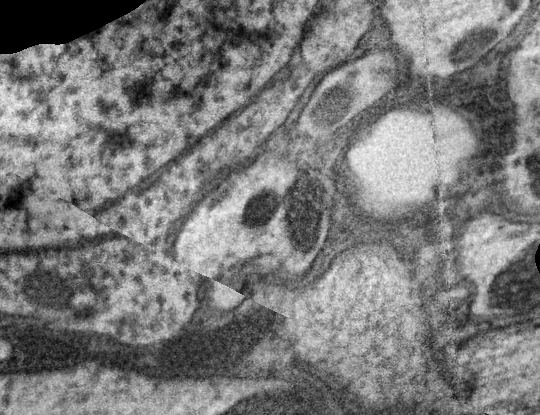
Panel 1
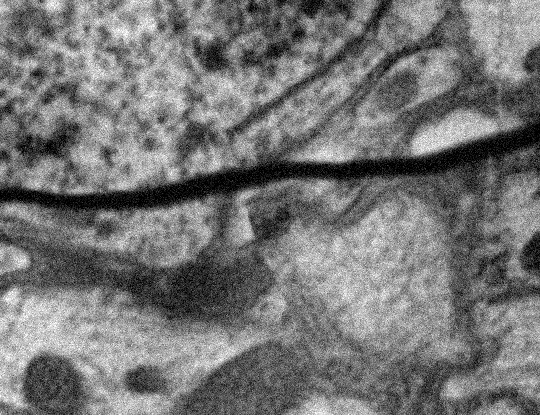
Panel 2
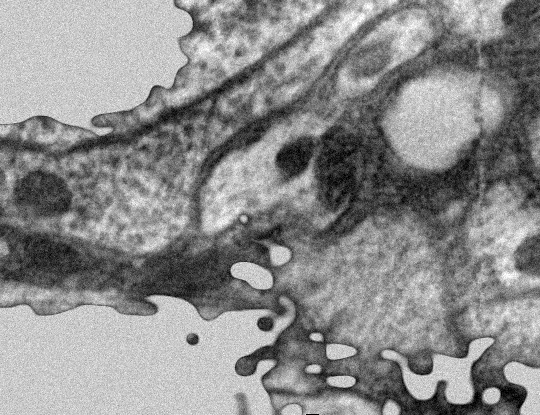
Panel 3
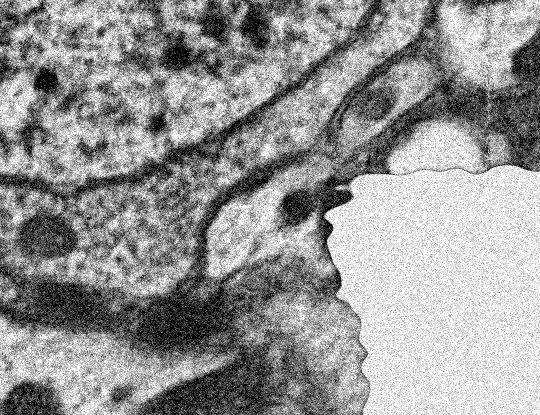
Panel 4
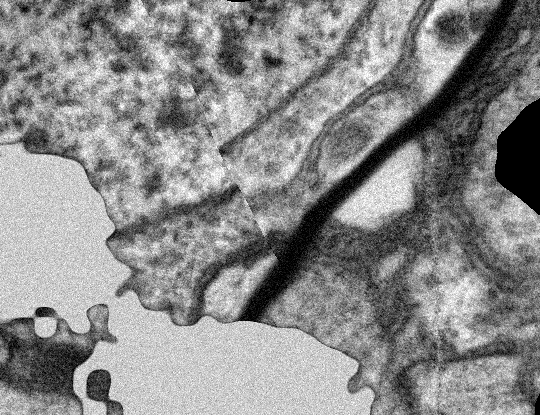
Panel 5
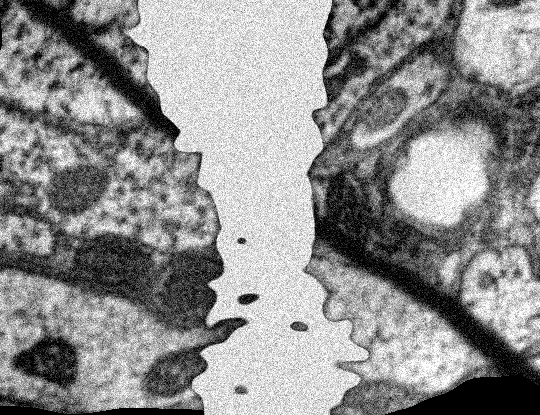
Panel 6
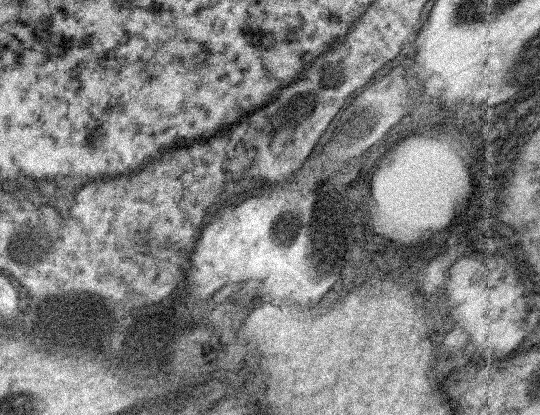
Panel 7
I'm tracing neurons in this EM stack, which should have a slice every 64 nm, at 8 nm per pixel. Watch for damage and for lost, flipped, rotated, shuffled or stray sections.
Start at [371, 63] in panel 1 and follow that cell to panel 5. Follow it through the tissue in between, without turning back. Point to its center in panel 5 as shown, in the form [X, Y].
[386, 117]

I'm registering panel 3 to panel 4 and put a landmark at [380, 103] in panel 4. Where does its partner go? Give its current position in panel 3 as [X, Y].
[372, 60]

